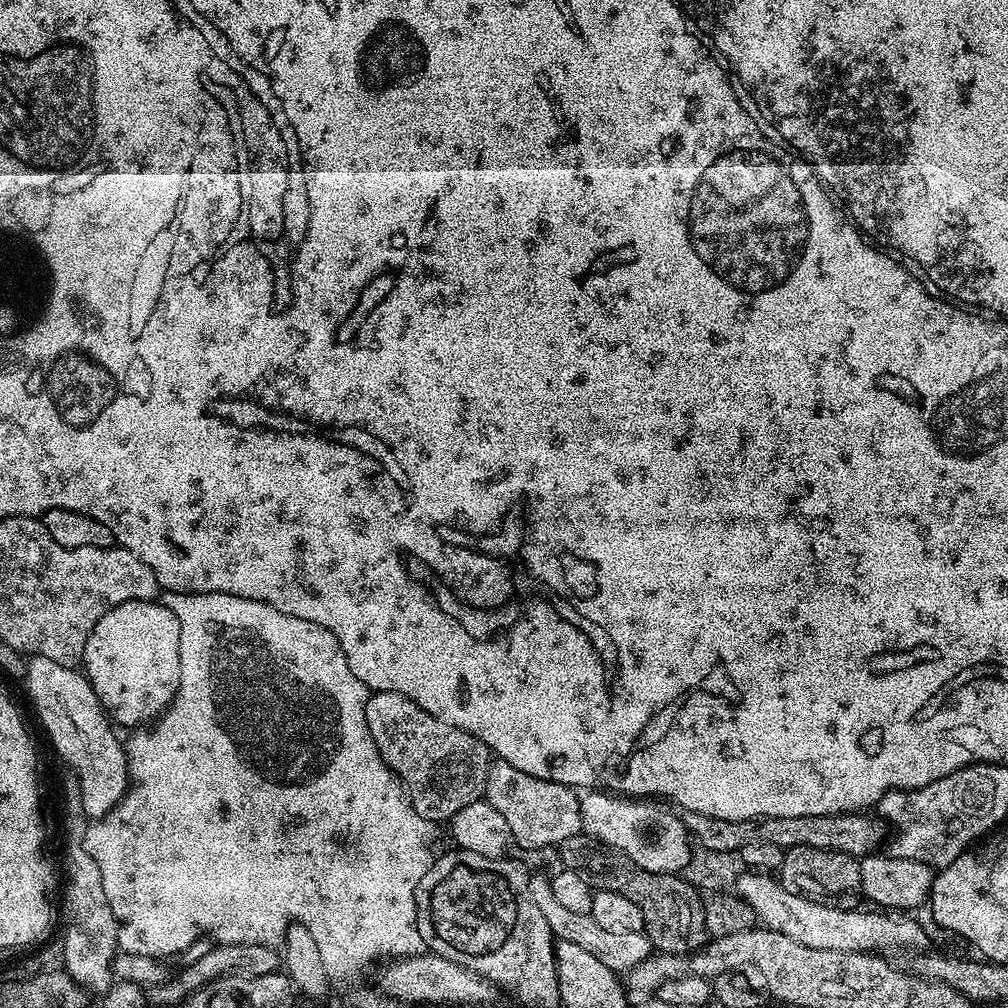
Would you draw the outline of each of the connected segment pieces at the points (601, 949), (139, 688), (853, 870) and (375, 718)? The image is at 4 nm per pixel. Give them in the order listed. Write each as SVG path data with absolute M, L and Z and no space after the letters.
M533 875L528 882L528 892L532 896L534 906L538 906L542 918L546 918L546 926L550 926L556 940L575 942L577 946L582 946L582 950L594 954L594 958L598 958L598 962L604 963L613 972L625 973L633 965L645 960L647 956L653 955L652 943L643 932L618 934L614 930L602 930L602 926L598 926L598 922L594 922L594 918L590 914L570 914L570 910L566 910L554 898L554 892L550 890L550 879L547 875Z
M131 600L114 606L102 614L88 636L82 671L91 682L94 694L98 694L104 711L121 729L132 730L155 721L176 697L180 685L180 617L171 612L167 603L156 600Z
M829 848L787 849L782 866L778 870L778 879L780 885L790 890L790 894L805 896L826 906L852 910L859 905L856 903L861 903L862 900L859 859L847 856L844 852L831 852Z
M372 692L366 702L366 722L372 740L380 752L380 757L396 774L401 782L407 780L428 780L427 815L432 818L441 816L444 822L451 821L452 815L462 806L481 799L484 791L484 779L488 773L490 753L488 747L478 738L471 736L452 724L442 722L430 714L426 714L414 701L397 692Z

